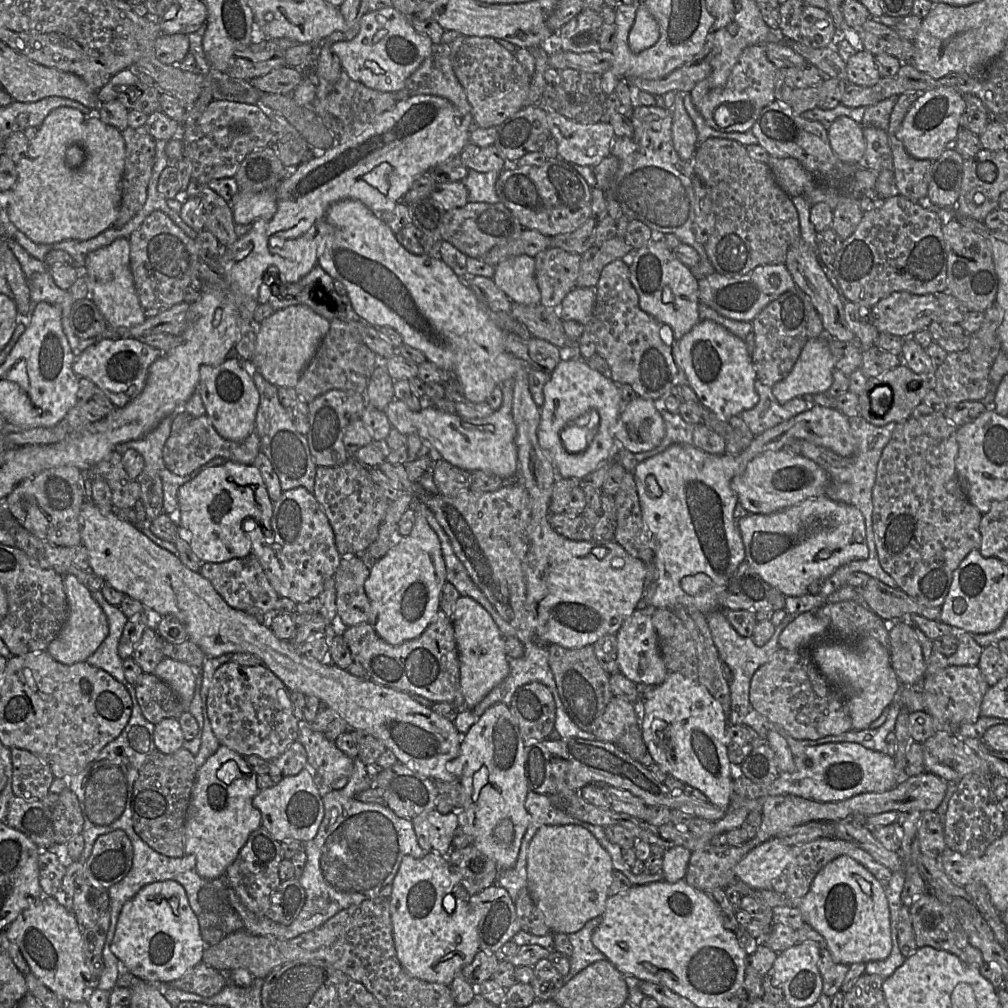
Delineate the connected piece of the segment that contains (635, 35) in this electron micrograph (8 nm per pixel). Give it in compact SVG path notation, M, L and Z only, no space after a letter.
M644 4L638 6L628 44L633 53L640 53L656 44L660 37L658 24Z

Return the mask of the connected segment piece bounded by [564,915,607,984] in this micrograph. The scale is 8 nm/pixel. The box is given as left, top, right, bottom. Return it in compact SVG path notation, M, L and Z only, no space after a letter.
M602 915L589 920L579 931L568 934L573 946L573 953L569 957L570 971L564 977L564 984L589 965L600 960L607 960L606 956L592 943L592 934L601 922Z

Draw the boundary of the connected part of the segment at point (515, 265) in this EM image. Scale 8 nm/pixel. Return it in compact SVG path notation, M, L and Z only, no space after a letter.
M518 255L499 262L495 266L493 280L512 302L522 305L540 304L533 257Z

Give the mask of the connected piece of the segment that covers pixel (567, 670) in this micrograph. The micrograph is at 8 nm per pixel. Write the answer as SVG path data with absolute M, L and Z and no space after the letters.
M551 643L547 649L549 665L568 716L582 730L595 733L606 706L614 697L609 685L610 674L597 660L593 645L566 648L559 644Z

